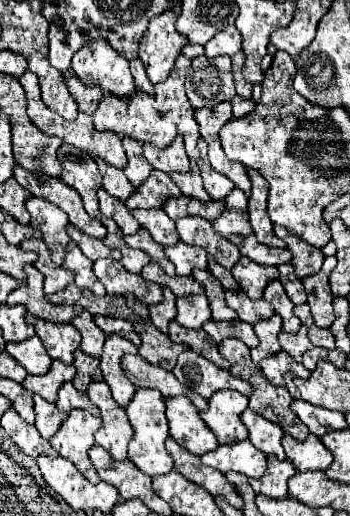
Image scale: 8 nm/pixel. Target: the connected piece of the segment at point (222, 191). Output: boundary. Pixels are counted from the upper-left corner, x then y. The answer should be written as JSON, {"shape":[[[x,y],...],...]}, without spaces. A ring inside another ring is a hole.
{"shape":[[[202,137],[198,139],[198,149],[200,149],[198,167],[200,167],[200,175],[204,179],[204,187],[206,187],[208,195],[212,199],[224,199],[234,189],[234,183],[228,177],[224,177],[222,173],[218,173],[210,167],[208,157],[206,157],[206,141]]]}

